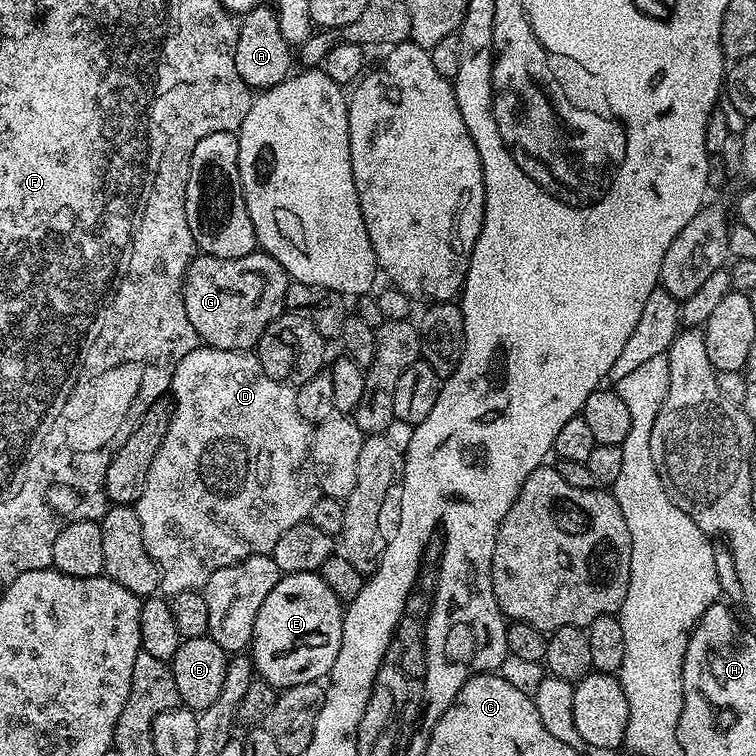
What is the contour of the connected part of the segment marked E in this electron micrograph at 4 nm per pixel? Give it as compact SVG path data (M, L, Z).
M290 572L281 575L274 590L266 594L266 602L262 602L258 610L258 618L254 618L250 655L255 675L277 690L323 681L331 673L342 646L344 610L345 605L338 594L334 594L319 572Z

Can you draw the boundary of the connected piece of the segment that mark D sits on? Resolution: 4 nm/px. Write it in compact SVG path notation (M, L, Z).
M197 346L194 350L190 350L190 354L186 354L186 358L182 358L182 362L178 362L178 366L172 375L170 396L174 401L170 430L166 430L166 438L162 438L162 446L158 446L158 454L154 454L154 466L150 466L150 474L146 474L146 487L142 489L142 498L138 498L134 505L138 514L138 522L142 522L142 542L146 542L146 550L150 554L150 558L154 558L154 562L160 571L160 592L168 598L171 598L174 594L182 594L182 590L203 589L204 584L210 578L210 574L214 574L214 570L222 570L222 566L234 566L251 556L266 556L271 554L274 550L274 545L278 543L278 538L282 538L282 534L286 534L286 530L290 530L294 526L307 521L310 510L314 506L314 502L318 499L318 489L315 480L310 475L310 461L308 459L308 447L312 445L313 425L308 424L306 418L302 418L302 414L298 414L296 388L291 384L283 384L274 378L270 378L270 374L266 374L266 370L262 370L260 360L251 351L235 352L234 350L218 350L217 348L209 348L207 346Z

